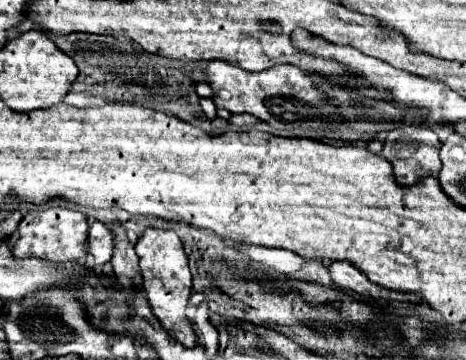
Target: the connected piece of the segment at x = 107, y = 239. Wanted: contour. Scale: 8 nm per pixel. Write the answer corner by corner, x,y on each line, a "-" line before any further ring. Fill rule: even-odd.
94,222
90,226
90,236
88,236
88,252
94,256
94,268
102,268
106,262
110,262
112,250
114,250
112,230
100,222

